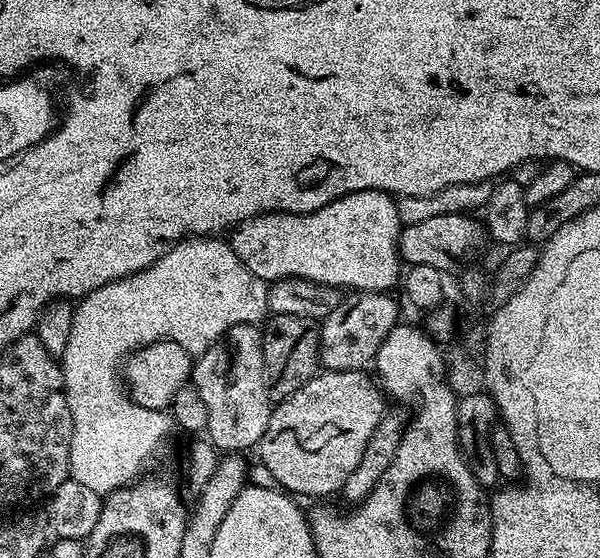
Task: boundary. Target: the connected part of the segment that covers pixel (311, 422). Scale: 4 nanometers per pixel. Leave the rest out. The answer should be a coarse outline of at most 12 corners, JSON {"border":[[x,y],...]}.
{"border":[[325,370],[259,443],[282,491],[325,498],[386,413],[365,370]]}

